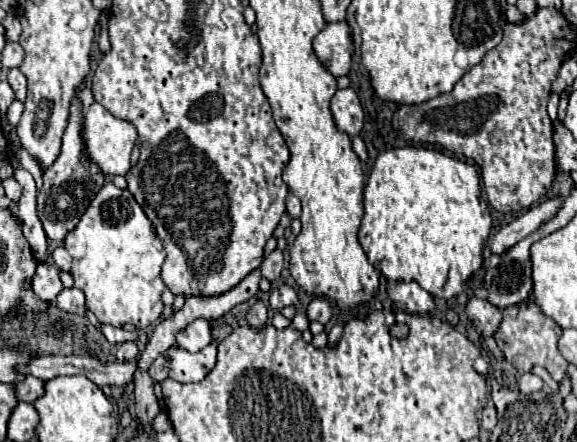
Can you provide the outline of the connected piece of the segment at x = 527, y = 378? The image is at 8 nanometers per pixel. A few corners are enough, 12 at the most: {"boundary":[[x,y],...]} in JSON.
{"boundary":[[523,373],[519,389],[525,395],[539,391],[543,381],[533,373]]}

